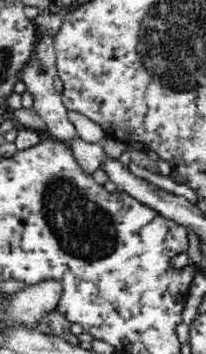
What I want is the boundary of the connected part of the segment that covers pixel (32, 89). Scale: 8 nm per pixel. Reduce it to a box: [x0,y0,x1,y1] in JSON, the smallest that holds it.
[21,33,78,142]

